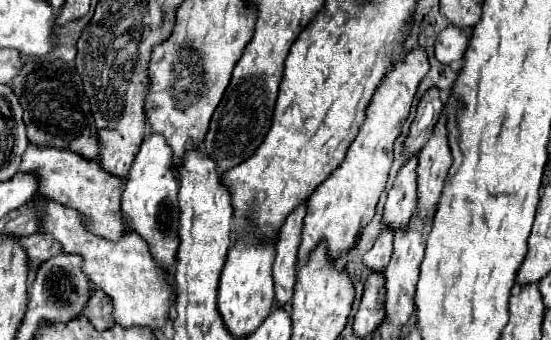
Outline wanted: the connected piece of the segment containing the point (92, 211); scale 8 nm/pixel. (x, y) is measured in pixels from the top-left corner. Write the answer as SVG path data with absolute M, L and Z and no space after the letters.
M30 145L22 155L20 171L36 173L40 181L38 191L48 199L54 199L64 207L72 207L84 213L92 233L106 237L110 241L118 241L128 233L128 225L124 221L122 207L120 207L124 181L120 177L106 173L96 159L86 159L80 157L78 153L70 153L64 149L54 149L54 147L40 149L36 145Z

